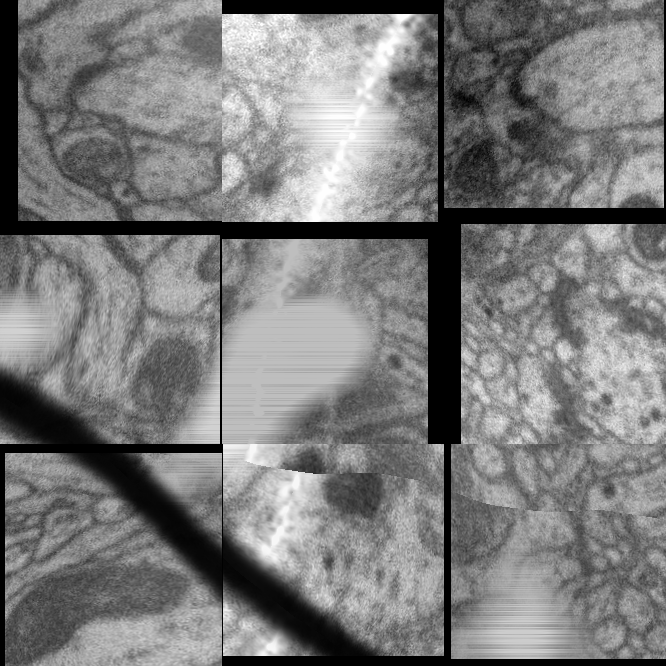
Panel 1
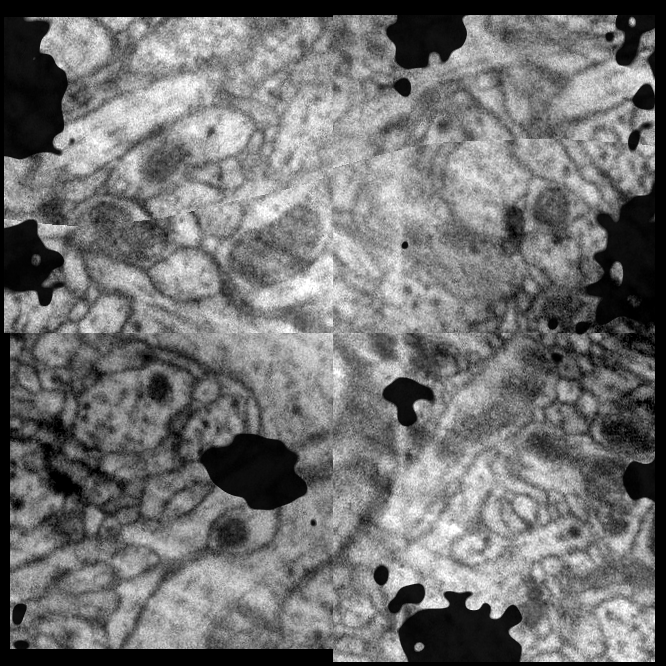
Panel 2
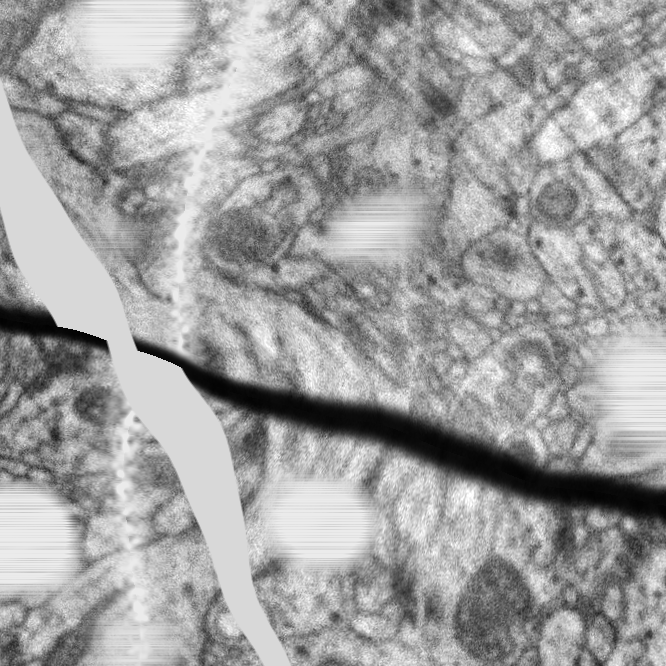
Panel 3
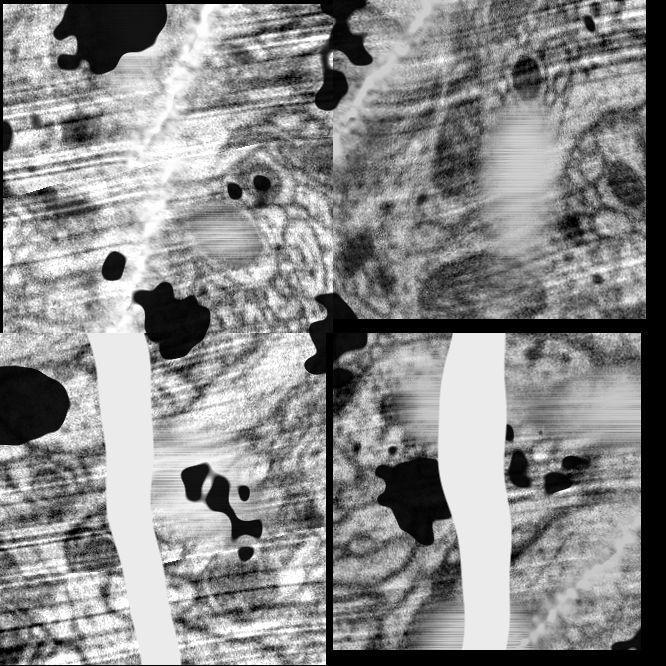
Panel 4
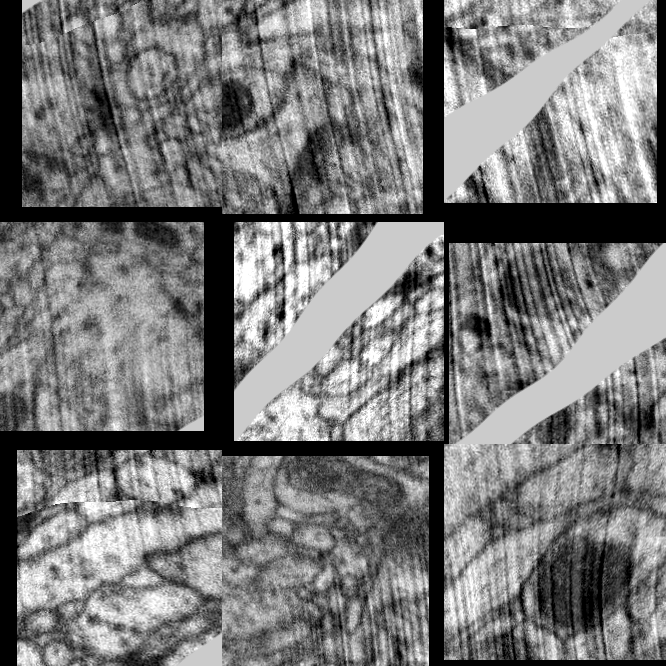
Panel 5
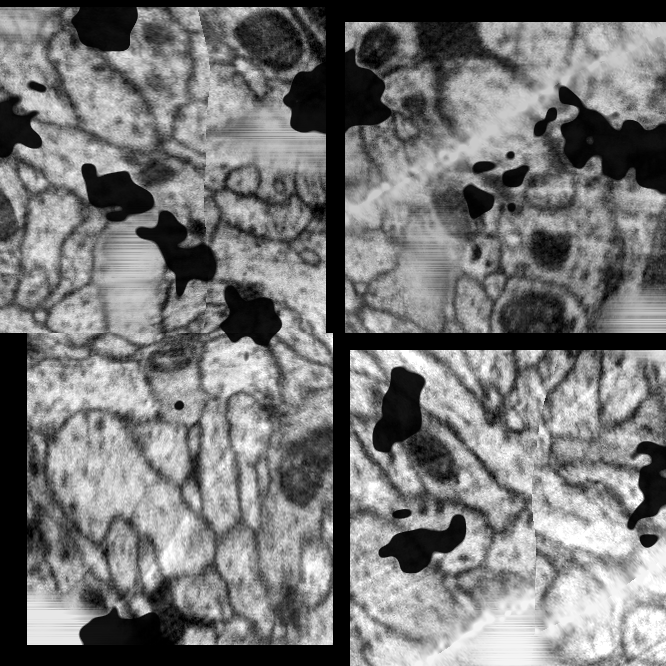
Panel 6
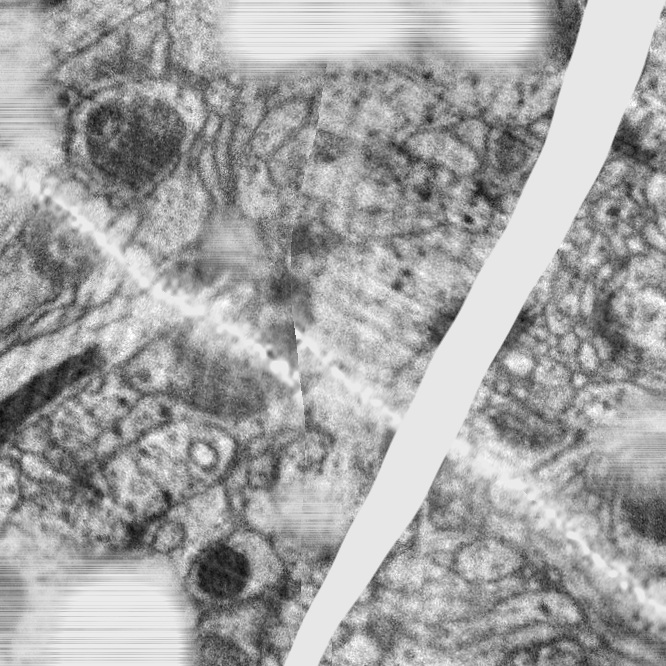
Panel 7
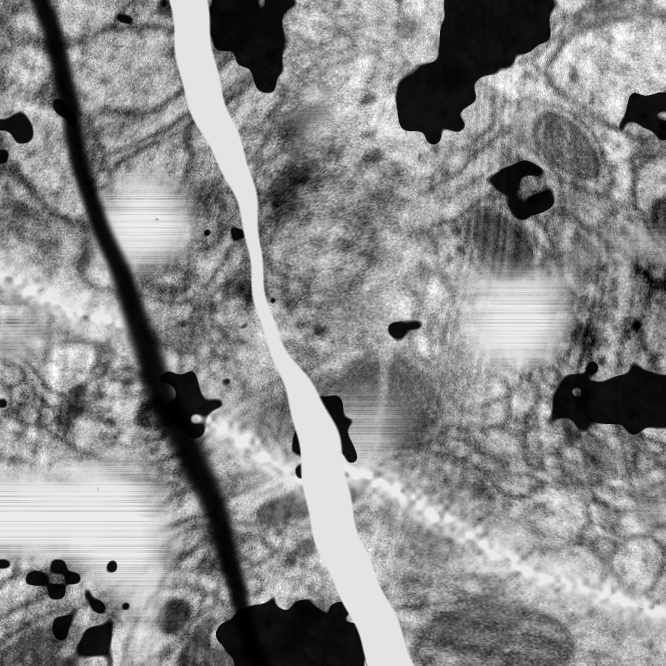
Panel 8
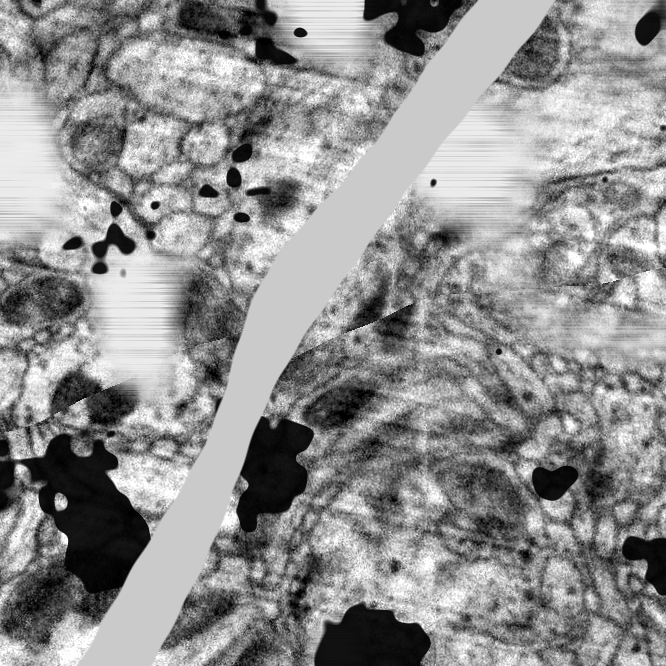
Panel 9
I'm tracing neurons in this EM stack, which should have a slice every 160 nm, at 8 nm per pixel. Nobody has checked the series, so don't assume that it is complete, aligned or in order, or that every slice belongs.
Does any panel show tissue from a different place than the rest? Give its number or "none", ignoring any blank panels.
6

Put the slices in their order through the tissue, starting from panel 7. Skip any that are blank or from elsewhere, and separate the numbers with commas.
7, 5, 2, 3, 4, 8, 1, 9

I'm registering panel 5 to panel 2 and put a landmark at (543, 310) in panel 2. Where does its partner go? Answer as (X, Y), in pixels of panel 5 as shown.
(134, 76)

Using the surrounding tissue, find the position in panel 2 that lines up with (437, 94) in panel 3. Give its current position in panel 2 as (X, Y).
(382, 121)

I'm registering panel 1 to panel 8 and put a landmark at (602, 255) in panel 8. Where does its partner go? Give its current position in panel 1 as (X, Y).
(570, 262)

